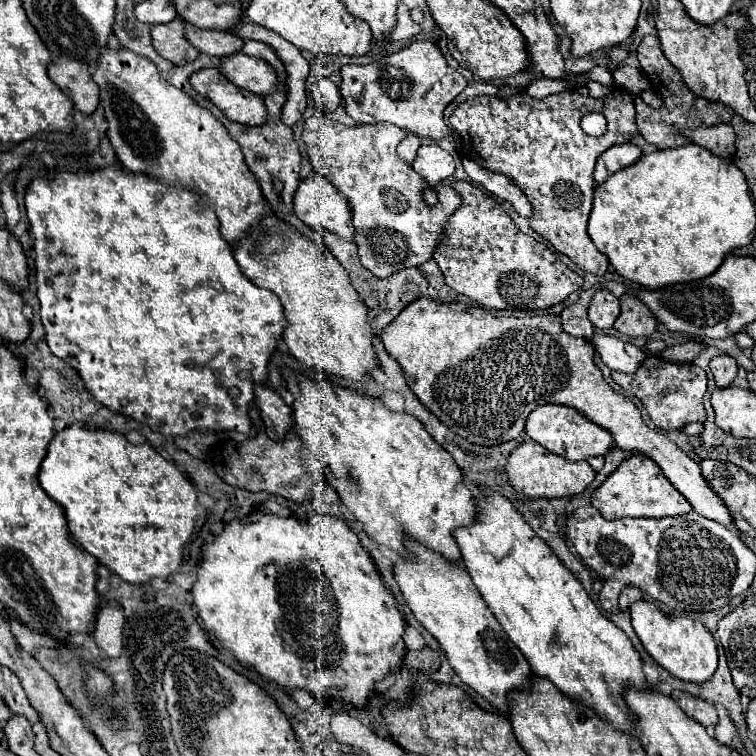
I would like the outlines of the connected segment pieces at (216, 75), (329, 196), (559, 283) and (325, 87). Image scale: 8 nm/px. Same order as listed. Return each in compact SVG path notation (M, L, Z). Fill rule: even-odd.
M204 68L190 76L192 88L214 102L230 120L238 124L260 126L266 120L264 100L248 90L228 82L218 68Z
M316 172L300 182L294 194L294 212L312 228L328 230L342 240L354 240L352 212L346 196Z
M464 180L452 182L452 186L462 194L464 204L446 222L446 238L444 238L446 242L442 240L434 254L434 260L438 262L446 278L446 284L450 288L454 288L458 294L466 294L468 298L476 300L486 308L496 308L496 310L550 308L582 288L584 280L574 270L570 270L564 262L560 262L560 258L544 242L538 242L536 238L520 232L496 198L490 198L482 188Z
M322 78L312 86L314 106L322 112L334 112L340 104L340 90L330 78Z

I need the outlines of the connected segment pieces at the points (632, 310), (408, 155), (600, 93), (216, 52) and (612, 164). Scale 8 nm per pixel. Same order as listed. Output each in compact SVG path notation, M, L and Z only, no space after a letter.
M624 294L624 296L620 296L620 302L622 302L622 312L620 312L618 320L614 322L614 328L620 334L650 336L656 330L658 322L656 322L654 314L636 296Z
M408 134L406 140L402 140L402 142L398 144L398 156L400 156L404 162L412 164L414 158L416 158L416 150L418 150L418 148L420 148L420 138L418 138L416 134Z
M588 80L586 88L588 88L588 92L590 92L594 98L606 98L606 96L612 92L612 88L608 88L608 86L602 86L602 84L594 82L594 80Z
M184 24L184 34L186 34L186 40L192 46L196 46L202 54L216 56L216 58L234 54L234 52L242 50L242 44L244 44L244 40L232 32L200 30L200 28L190 26L190 24Z
M630 142L628 144L612 146L596 162L596 170L594 170L596 184L606 182L608 176L612 176L614 172L618 172L618 170L634 164L640 156L642 156L642 150L638 146L634 146L634 144L630 144Z

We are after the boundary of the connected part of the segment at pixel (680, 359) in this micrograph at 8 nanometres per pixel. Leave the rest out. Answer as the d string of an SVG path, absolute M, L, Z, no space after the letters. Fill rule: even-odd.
M684 342L684 344L676 344L672 348L666 348L662 352L662 358L668 362L676 362L676 364L684 364L684 362L694 362L694 358L700 354L702 346L698 342Z

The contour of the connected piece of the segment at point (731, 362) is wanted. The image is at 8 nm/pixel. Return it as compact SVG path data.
M722 354L722 356L716 356L710 360L710 370L714 374L714 380L716 380L716 386L718 388L726 388L732 384L732 380L736 378L738 374L738 364L732 356L728 354Z

